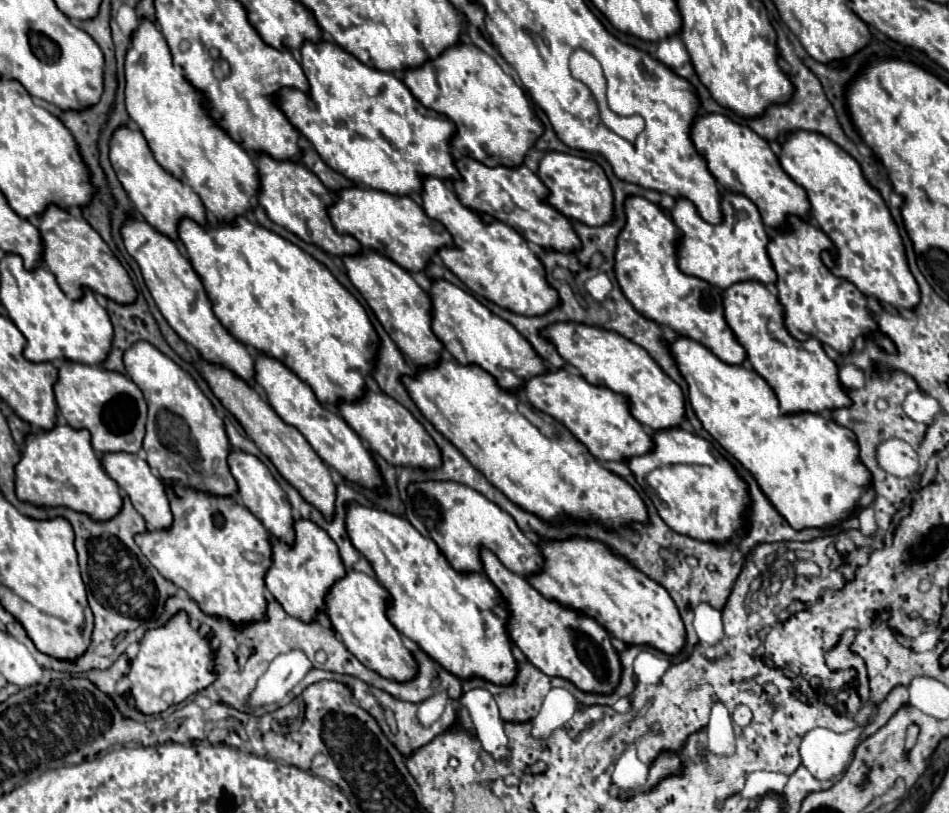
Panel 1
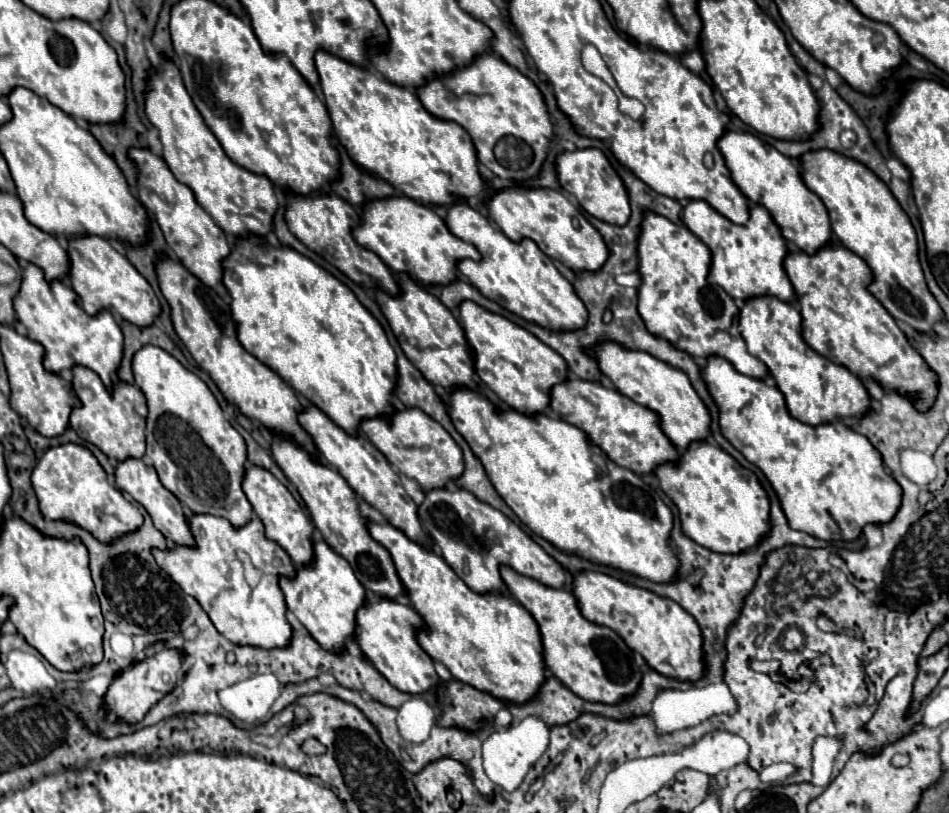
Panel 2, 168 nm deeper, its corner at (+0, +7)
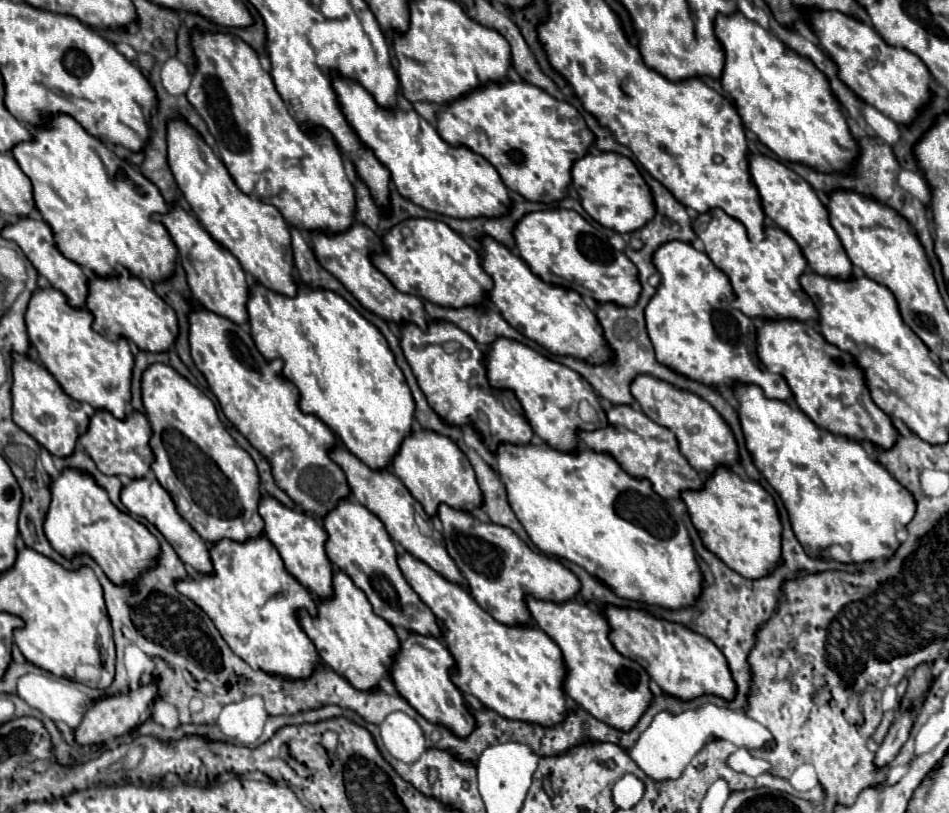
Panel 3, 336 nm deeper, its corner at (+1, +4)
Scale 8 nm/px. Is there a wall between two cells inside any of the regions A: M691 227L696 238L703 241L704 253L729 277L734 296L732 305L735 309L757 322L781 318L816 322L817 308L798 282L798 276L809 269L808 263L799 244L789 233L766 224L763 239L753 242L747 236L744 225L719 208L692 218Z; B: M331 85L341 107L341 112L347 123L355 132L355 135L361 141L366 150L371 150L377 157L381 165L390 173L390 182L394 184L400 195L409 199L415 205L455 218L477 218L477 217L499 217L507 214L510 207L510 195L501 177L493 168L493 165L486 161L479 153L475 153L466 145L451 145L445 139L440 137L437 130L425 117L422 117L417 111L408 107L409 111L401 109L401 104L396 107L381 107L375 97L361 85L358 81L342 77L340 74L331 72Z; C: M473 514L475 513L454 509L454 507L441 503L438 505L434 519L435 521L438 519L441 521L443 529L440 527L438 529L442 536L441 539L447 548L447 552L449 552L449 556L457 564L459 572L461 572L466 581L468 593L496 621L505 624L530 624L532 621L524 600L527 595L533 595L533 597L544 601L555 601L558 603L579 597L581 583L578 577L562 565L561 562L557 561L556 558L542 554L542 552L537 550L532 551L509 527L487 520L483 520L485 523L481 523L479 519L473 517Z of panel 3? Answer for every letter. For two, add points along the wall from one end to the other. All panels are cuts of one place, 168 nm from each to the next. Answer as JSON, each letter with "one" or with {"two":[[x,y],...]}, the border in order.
{"A":"one","B":"one","C":"one"}

